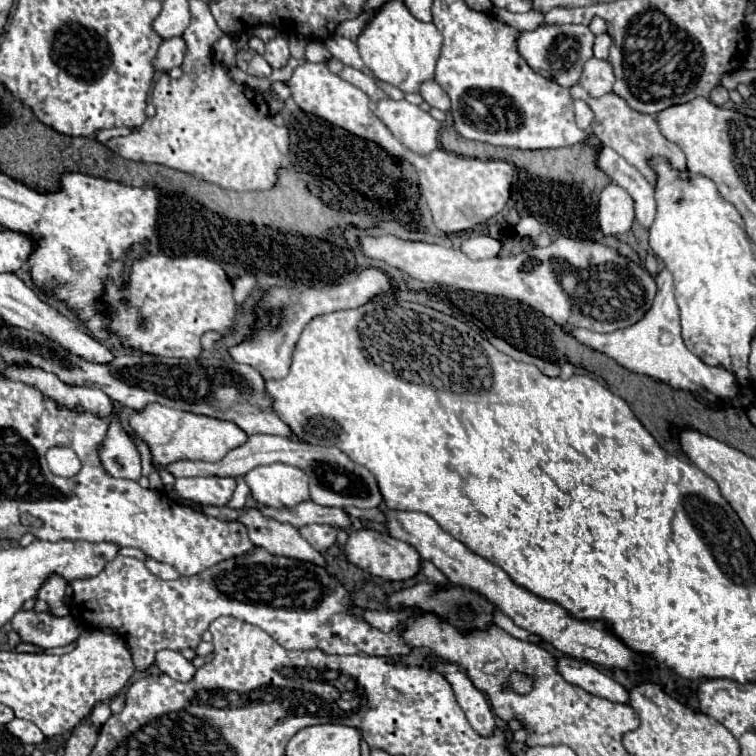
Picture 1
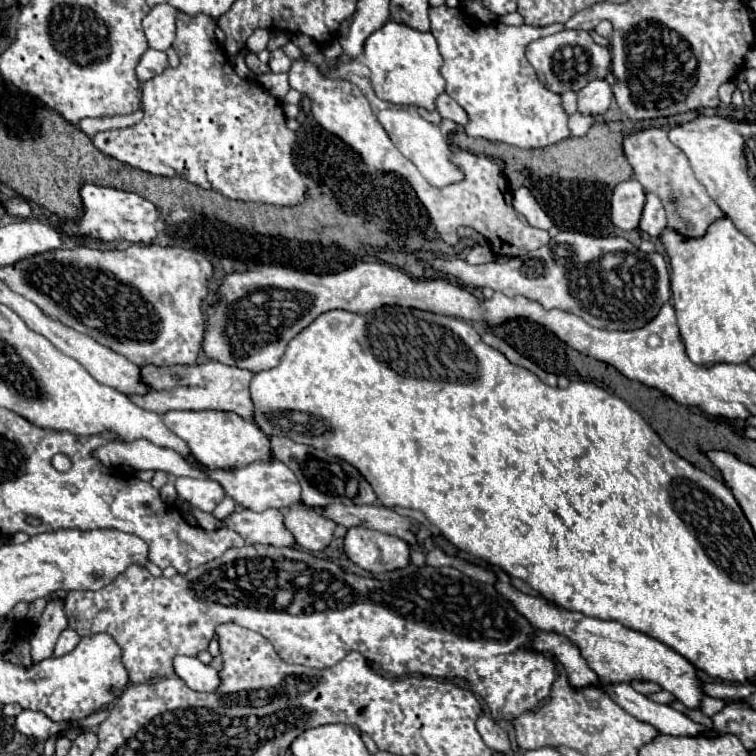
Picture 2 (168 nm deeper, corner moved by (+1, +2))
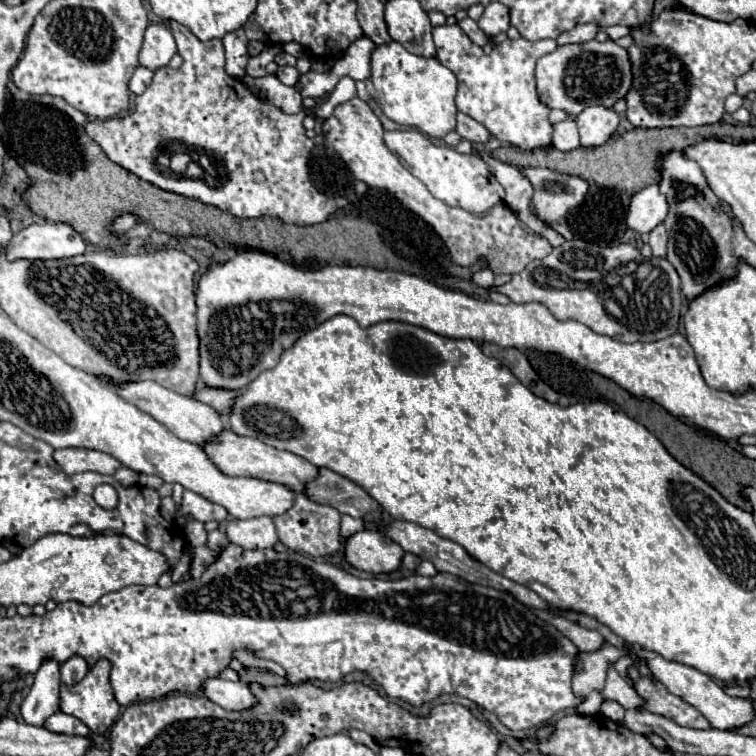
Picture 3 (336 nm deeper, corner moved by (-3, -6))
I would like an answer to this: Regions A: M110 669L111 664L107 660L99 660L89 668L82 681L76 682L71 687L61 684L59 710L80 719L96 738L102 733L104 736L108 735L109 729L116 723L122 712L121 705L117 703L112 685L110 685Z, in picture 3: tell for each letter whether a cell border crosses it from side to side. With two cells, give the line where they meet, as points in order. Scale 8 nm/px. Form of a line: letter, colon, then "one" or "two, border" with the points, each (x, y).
A: one

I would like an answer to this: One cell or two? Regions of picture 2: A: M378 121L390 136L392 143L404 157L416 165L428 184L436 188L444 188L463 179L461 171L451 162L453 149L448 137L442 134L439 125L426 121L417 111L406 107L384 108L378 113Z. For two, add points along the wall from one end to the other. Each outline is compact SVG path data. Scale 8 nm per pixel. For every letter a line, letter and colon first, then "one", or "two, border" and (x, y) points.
A: one

